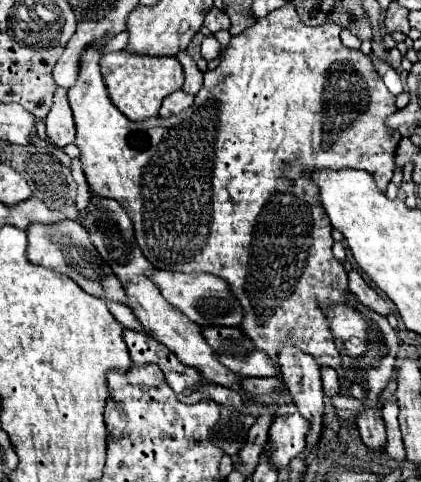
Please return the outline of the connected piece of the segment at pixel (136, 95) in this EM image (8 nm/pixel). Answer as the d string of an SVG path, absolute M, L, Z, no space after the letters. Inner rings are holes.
M124 51L108 53L100 57L100 73L104 77L110 101L130 119L130 121L144 121L150 117L158 117L158 109L166 95L182 89L184 71L176 57L144 57L132 55Z

